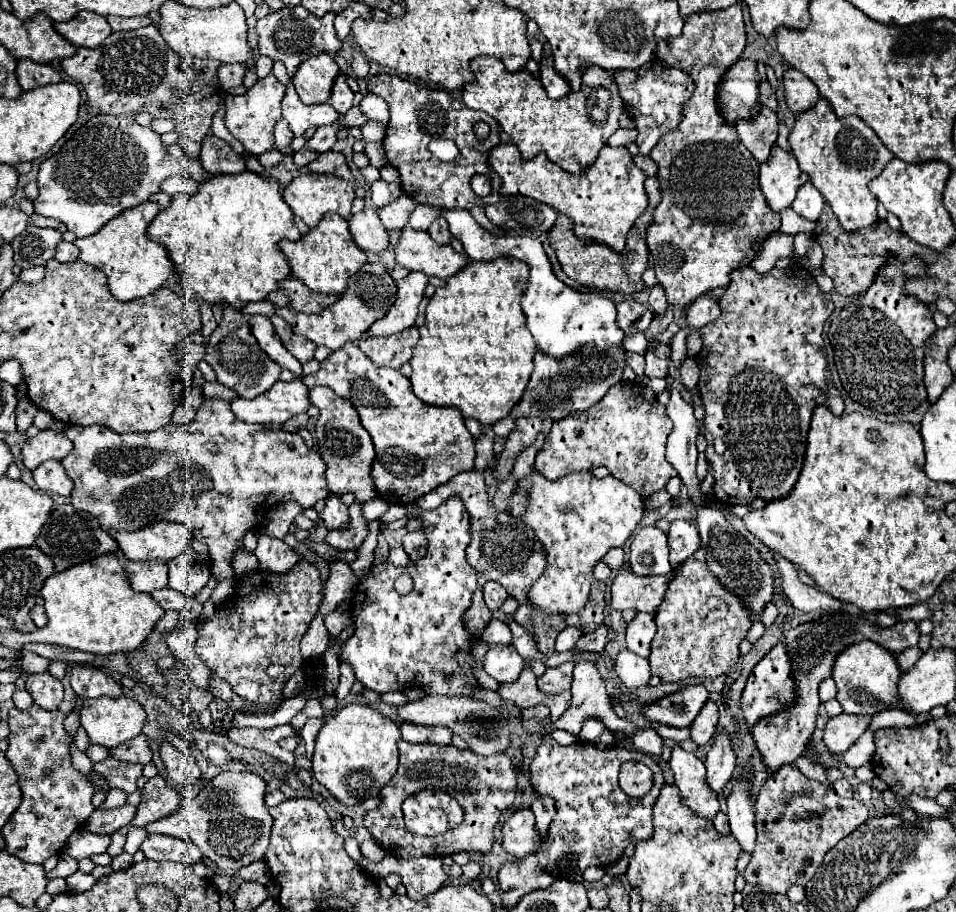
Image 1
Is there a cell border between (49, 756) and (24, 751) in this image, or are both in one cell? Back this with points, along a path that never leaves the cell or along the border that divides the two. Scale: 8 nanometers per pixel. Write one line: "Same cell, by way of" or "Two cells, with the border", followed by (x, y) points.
Same cell, by way of (36, 754)

